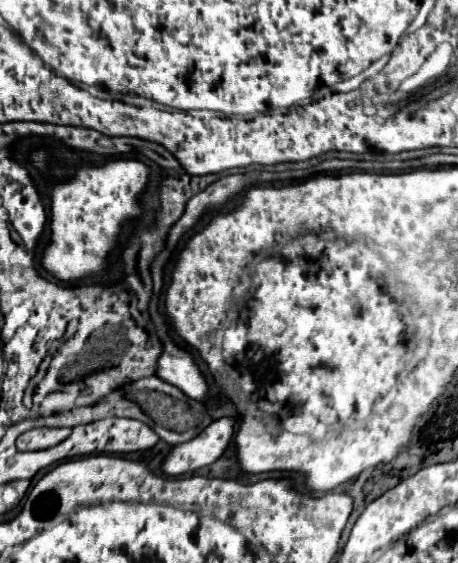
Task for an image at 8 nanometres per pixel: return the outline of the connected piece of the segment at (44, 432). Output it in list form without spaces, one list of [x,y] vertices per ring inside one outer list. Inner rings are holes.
[[[32,428],[18,436],[16,448],[18,450],[44,450],[56,446],[64,438],[68,438],[70,428]]]

